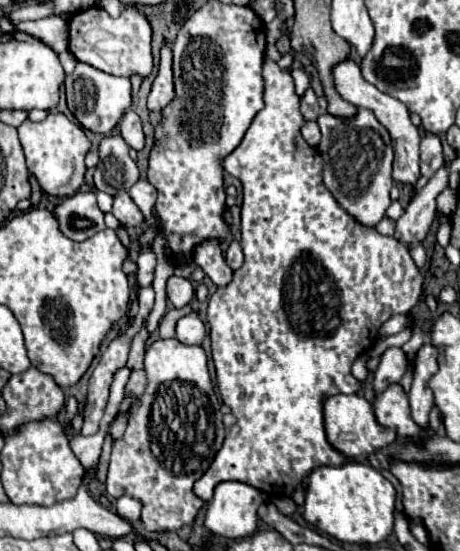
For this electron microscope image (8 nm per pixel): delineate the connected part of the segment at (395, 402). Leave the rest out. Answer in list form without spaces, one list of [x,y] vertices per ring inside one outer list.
[[[393,384],[393,388],[377,396],[373,408],[375,408],[377,422],[381,426],[395,428],[399,436],[425,436],[425,432],[421,432],[417,424],[413,424],[411,420],[409,398],[399,384]]]

